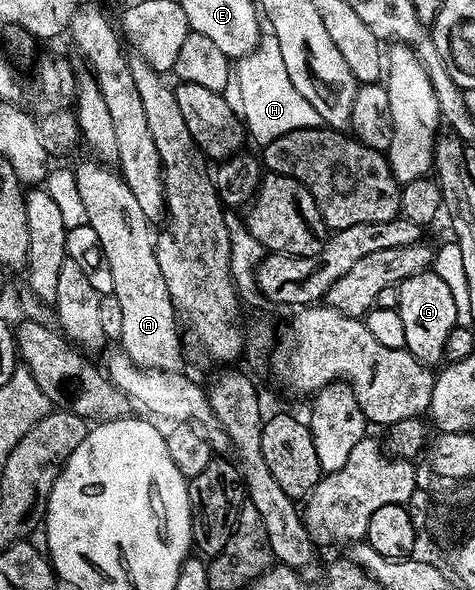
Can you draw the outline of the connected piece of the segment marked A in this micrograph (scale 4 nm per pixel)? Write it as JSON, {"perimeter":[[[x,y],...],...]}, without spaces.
{"perimeter":[[[87,160],[80,166],[76,165],[74,170],[85,207],[83,216],[86,224],[94,227],[94,235],[98,235],[106,263],[110,263],[110,275],[114,279],[111,296],[116,297],[118,307],[122,307],[119,348],[138,367],[177,372],[184,361],[185,346],[178,328],[176,308],[172,306],[166,279],[162,279],[162,267],[158,267],[153,226],[146,219],[138,199],[134,199],[134,191],[130,191],[123,176],[99,160]]]}

